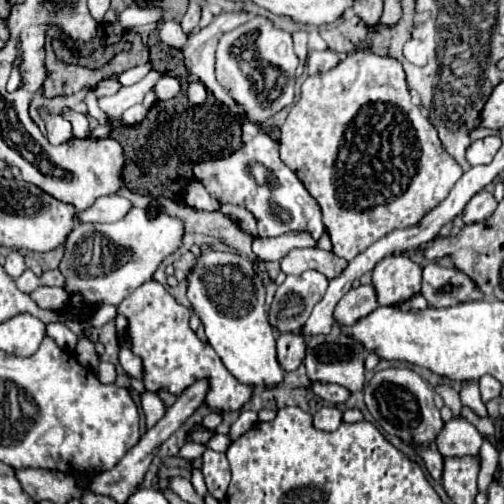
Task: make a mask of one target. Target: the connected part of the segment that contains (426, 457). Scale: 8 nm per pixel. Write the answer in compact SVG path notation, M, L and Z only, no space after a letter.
M429 446L429 448L415 448L419 454L421 454L421 458L423 458L423 462L425 462L425 466L427 466L427 470L429 470L429 474L431 474L431 478L433 480L437 480L437 482L441 482L441 474L443 474L443 456L439 454L439 450L433 446Z

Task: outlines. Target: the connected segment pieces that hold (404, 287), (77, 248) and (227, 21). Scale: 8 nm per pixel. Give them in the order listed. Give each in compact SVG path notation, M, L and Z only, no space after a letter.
M389 256L373 268L373 286L381 306L407 302L421 292L421 266L407 256Z
M141 208L129 210L121 222L77 224L65 240L65 254L57 266L65 274L65 292L69 296L81 294L81 302L89 310L105 304L117 306L143 282L151 280L163 258L179 248L181 236L181 220L169 218L165 212L151 218Z
M233 12L233 14L219 14L209 26L201 28L197 34L187 38L187 44L181 48L183 52L183 60L185 60L185 68L197 76L209 90L217 90L217 98L219 100L227 100L227 96L223 98L223 90L219 88L219 84L215 82L215 74L213 74L213 66L215 66L215 48L219 38L241 26L249 16L243 12Z

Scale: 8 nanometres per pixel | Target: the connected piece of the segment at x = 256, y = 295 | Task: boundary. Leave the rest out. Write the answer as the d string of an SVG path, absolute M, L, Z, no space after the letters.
M205 250L197 266L187 276L187 298L199 316L207 342L213 346L225 368L243 384L265 388L283 380L283 370L275 356L275 336L267 322L265 286L249 258L233 252Z

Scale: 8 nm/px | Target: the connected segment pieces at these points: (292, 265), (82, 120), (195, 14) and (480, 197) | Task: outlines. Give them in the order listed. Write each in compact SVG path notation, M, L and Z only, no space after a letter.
M317 246L305 250L291 250L281 260L281 270L285 274L303 274L305 270L317 270L325 274L327 280L337 278L341 270L345 270L349 262L345 258L337 258L331 250L321 250Z
M69 108L63 109L62 116L73 124L73 136L75 136L75 138L85 136L85 132L89 130L89 120L87 120L87 116L77 114L77 112L71 112Z
M191 4L187 14L181 20L181 28L189 36L193 32L193 28L197 28L197 24L199 24L199 4Z
M481 190L477 192L469 204L465 206L463 210L463 220L465 224L471 224L471 222L481 222L485 220L489 214L493 214L493 210L497 208L497 200L493 198L493 194L489 194L487 190Z

